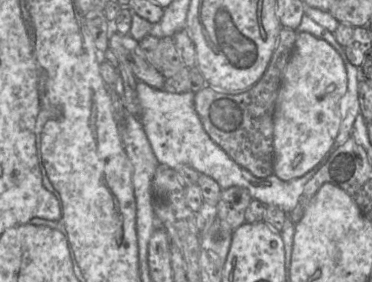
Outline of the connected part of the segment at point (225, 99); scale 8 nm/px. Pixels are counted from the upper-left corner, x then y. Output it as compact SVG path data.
M282 28L276 48L272 54L265 73L260 80L249 89L240 93L227 93L210 86L206 86L198 93L195 93L195 110L207 134L230 156L231 159L258 178L266 178L273 174L273 135L276 100L282 81L283 71L294 51L297 34L298 31L296 30Z

